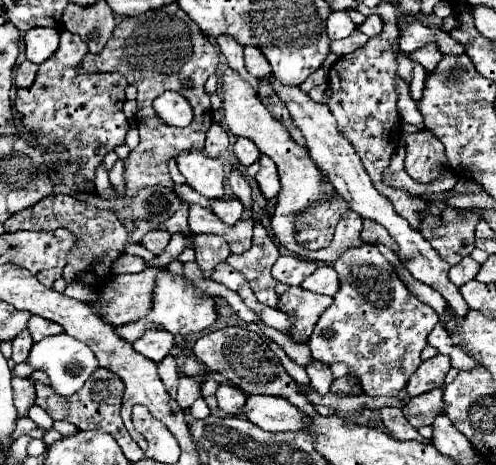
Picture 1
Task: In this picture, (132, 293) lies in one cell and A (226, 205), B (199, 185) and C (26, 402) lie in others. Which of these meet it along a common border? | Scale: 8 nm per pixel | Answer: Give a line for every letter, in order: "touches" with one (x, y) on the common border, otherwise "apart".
A: apart
B: apart
C: apart

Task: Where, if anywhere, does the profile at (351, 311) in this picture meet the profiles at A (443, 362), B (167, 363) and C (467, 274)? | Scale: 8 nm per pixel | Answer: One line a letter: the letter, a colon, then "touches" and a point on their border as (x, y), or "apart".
A: touches (412, 374)
B: apart
C: apart

